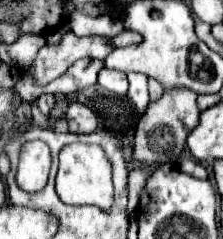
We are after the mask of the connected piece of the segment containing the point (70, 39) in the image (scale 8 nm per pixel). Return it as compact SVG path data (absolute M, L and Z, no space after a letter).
M68 32L57 48L43 46L37 52L37 58L31 64L31 68L27 68L27 72L37 80L39 86L47 86L49 82L65 74L69 66L79 58L107 58L111 50L113 48L109 46L107 38L101 36L79 38L73 32Z

